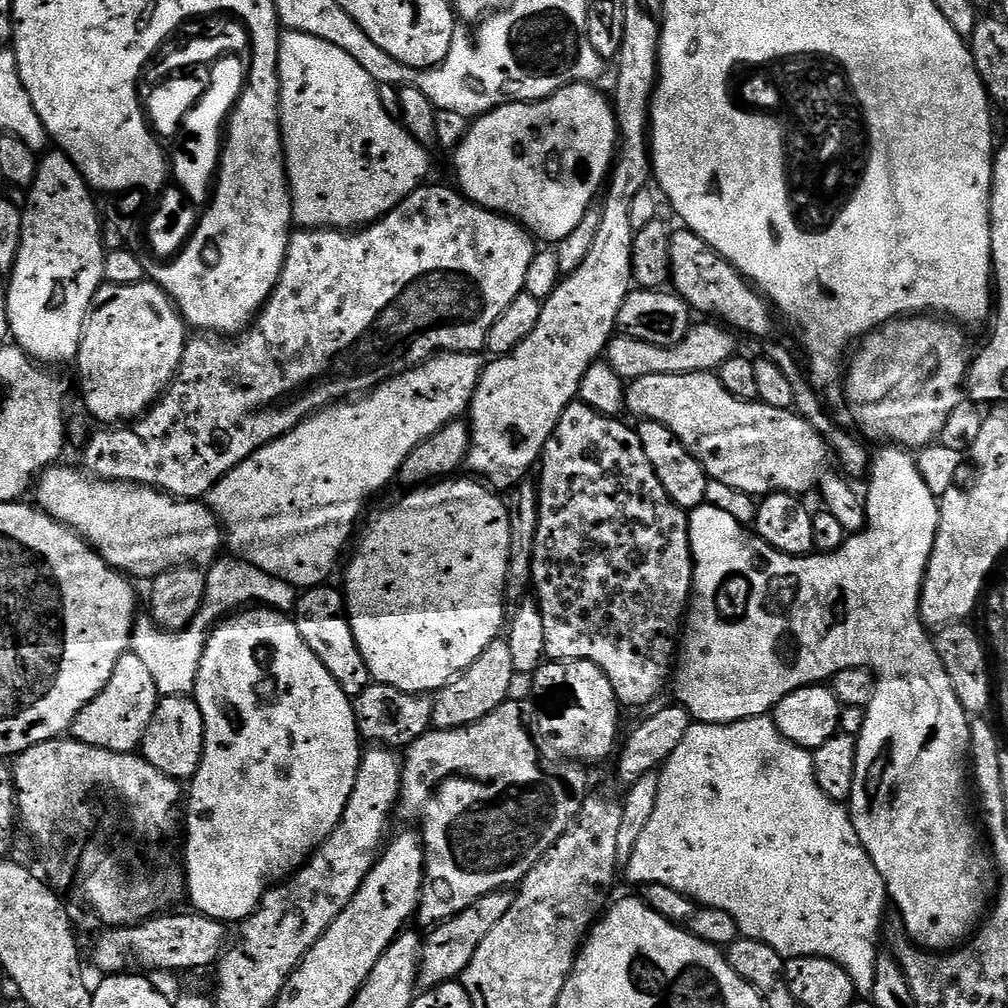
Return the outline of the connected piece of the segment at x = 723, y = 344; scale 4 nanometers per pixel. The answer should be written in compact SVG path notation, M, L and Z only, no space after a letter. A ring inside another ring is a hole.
M716 322L697 323L688 329L688 336L669 348L659 348L633 336L613 335L606 349L606 363L626 382L650 378L650 374L690 374L691 372L715 373L728 359L737 355L737 337L727 327ZM720 327L720 328L719 328ZM732 336L733 337L732 337Z

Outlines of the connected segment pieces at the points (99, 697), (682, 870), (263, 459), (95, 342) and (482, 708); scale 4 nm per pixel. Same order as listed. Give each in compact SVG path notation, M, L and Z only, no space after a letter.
M129 650L114 668L110 682L74 718L71 739L111 752L136 752L144 743L144 735L161 699L154 674L150 674L142 658Z
M771 715L752 716L749 720L739 720L733 724L702 724L693 723L692 728L686 734L686 738L682 740L682 746L678 746L678 750L674 750L674 754L659 769L660 785L658 786L658 802L654 806L654 814L650 814L650 822L646 822L646 830L642 832L642 838L638 840L632 857L628 861L628 876L634 883L639 886L647 886L649 884L661 884L662 886L674 886L674 890L678 890L682 894L686 894L690 899L696 901L697 905L705 908L713 908L714 910L726 910L726 914L730 914L730 918L734 918L734 922L738 922L741 937L757 940L758 942L766 942L766 946L770 946L774 950L778 950L778 954L785 958L794 956L817 956L818 958L826 958L832 960L836 964L841 964L846 970L846 974L850 974L850 978L856 987L856 995L860 998L871 997L874 990L874 974L876 973L876 958L878 949L876 943L880 940L880 923L884 920L884 907L889 907L890 897L888 894L888 886L884 883L882 874L878 874L878 870L874 866L874 862L870 858L870 854L862 846L862 842L858 838L858 834L852 825L852 817L849 809L843 803L834 801L822 790L822 786L818 786L818 782L814 778L814 762L812 761L812 752L807 748L800 748L794 742L790 742L778 730L775 719Z
M441 352L412 372L393 376L359 398L315 412L294 431L250 454L250 458L223 476L206 497L208 507L216 513L226 533L231 555L258 566L258 570L266 570L274 578L282 578L282 582L290 582L297 590L327 585L368 499L397 479L406 458L410 458L410 450L469 411L485 363L485 357L475 352Z
M145 282L143 284L135 284L134 286L117 286L117 284L105 283L96 291L95 303L99 306L93 307L92 311L88 314L88 322L84 325L84 337L74 361L74 368L80 371L80 388L84 391L84 404L88 407L89 414L97 420L97 425L116 426L121 422L132 422L143 416L168 391L168 387L176 379L177 370L180 369L184 345L190 339L190 332L184 323L183 316L180 314L180 309L177 308L172 298L164 293L163 287L159 284Z
M497 638L482 650L482 654L466 671L461 672L456 679L450 681L445 688L435 693L432 705L434 718L432 728L449 732L455 728L465 728L476 724L482 718L490 715L497 706L509 699L512 680L516 676L514 661L510 654L507 639Z

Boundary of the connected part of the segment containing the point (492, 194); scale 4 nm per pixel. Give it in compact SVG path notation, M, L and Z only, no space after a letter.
M568 84L544 100L503 104L479 117L456 156L459 191L473 204L523 224L541 241L566 238L593 207L592 199L600 187L600 191L605 187L618 155L616 109L598 89L591 84Z

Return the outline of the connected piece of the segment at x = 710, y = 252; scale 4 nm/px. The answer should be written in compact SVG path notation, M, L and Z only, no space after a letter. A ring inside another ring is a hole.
M679 231L671 233L669 242L670 284L675 295L681 296L693 313L705 312L708 315L705 317L715 318L737 333L745 332L748 336L771 337L773 309L769 301L729 260L723 260L706 241L695 236L693 232Z

